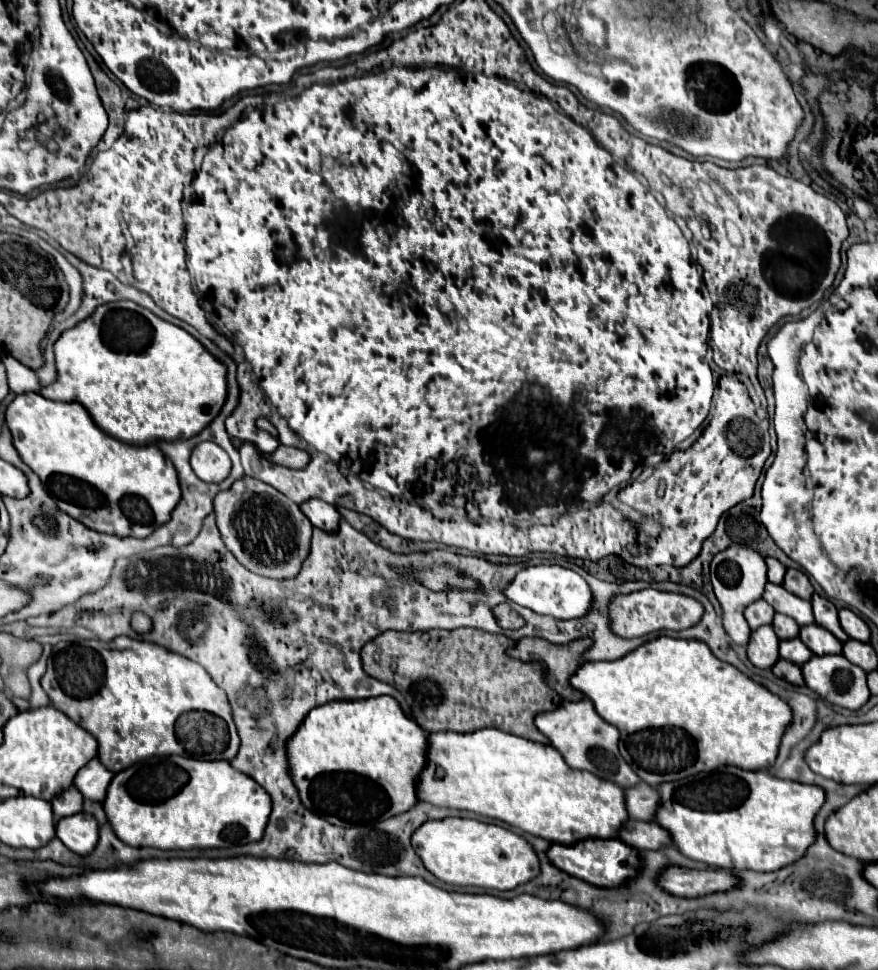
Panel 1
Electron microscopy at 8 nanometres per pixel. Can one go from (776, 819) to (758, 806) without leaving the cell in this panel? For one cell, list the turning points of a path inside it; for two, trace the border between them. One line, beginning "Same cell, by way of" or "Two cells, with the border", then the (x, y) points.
Same cell, by way of (767, 812)

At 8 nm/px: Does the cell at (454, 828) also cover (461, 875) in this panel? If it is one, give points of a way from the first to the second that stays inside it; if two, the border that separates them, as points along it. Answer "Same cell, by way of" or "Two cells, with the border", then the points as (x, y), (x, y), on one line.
Same cell, by way of (455, 854)

